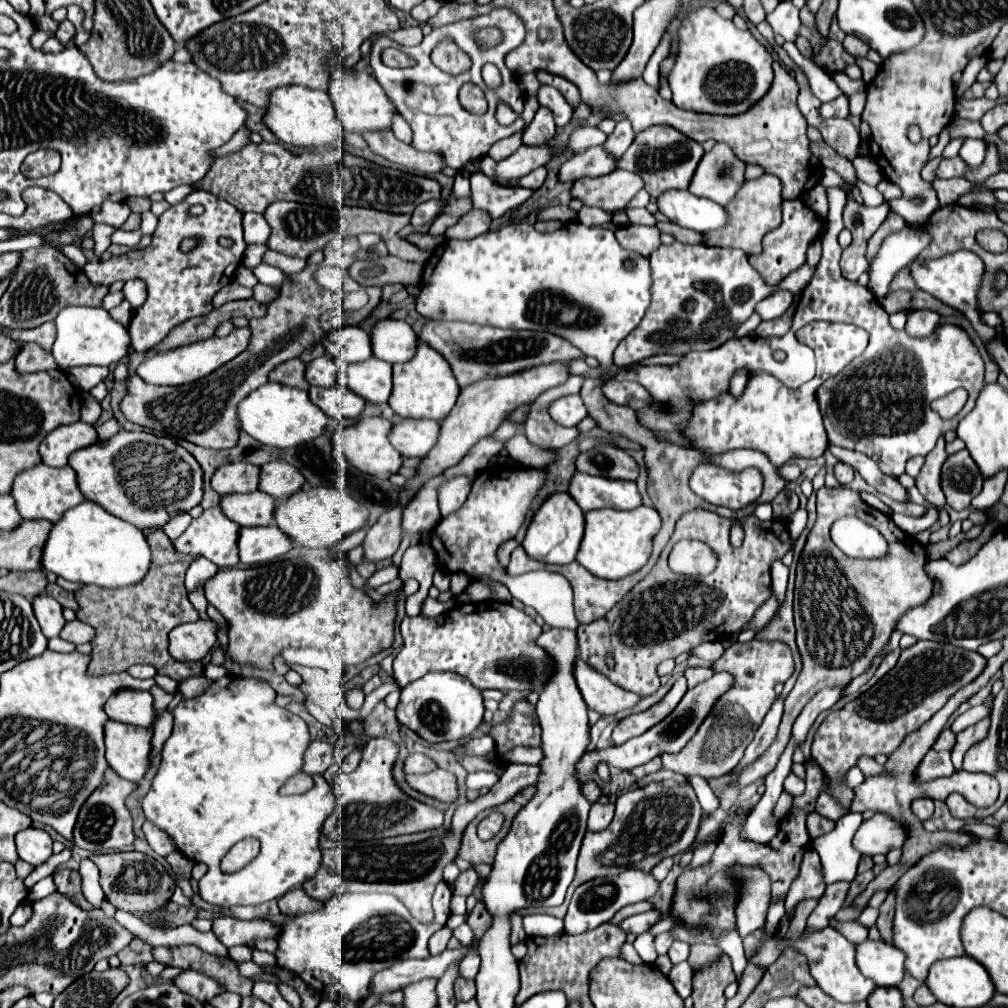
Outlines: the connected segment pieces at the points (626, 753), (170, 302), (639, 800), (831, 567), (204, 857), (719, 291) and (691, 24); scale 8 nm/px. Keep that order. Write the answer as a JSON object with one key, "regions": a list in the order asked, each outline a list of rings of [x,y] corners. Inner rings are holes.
{"regions":[[[[714,673],[708,681],[696,685],[694,689],[690,689],[690,691],[682,697],[682,701],[678,703],[678,707],[676,707],[664,721],[660,721],[660,725],[654,725],[654,727],[648,729],[644,735],[638,735],[638,737],[634,737],[632,741],[626,741],[624,745],[618,745],[618,747],[614,745],[614,747],[610,747],[610,749],[602,749],[602,751],[588,751],[588,753],[582,757],[580,765],[578,765],[578,775],[580,775],[580,779],[582,779],[584,783],[590,781],[590,775],[592,775],[592,771],[596,769],[596,765],[598,765],[600,761],[604,761],[604,763],[608,763],[608,765],[614,765],[614,767],[618,767],[618,769],[630,771],[630,769],[634,769],[634,767],[638,767],[638,765],[648,763],[648,761],[650,761],[652,757],[656,757],[656,755],[662,755],[662,753],[678,753],[678,751],[692,739],[692,735],[698,731],[700,723],[706,719],[706,715],[710,713],[710,709],[712,709],[714,703],[718,701],[718,697],[720,697],[724,691],[728,691],[730,685],[732,685],[732,677],[730,677],[728,673]]],[[[196,191],[188,195],[182,203],[172,205],[158,217],[158,227],[152,235],[152,243],[146,249],[130,251],[118,257],[110,257],[108,261],[94,261],[84,265],[86,277],[94,285],[112,285],[118,279],[142,279],[148,285],[148,299],[146,303],[136,309],[132,323],[128,327],[130,341],[136,351],[146,353],[150,347],[158,345],[172,327],[184,323],[186,319],[200,317],[212,311],[212,297],[222,289],[226,279],[232,275],[224,275],[226,269],[234,269],[242,261],[244,253],[244,237],[242,237],[242,213],[218,199],[208,191]],[[192,205],[204,205],[206,211],[200,217],[190,217],[188,209]],[[186,237],[198,237],[200,245],[190,253],[180,251],[180,241]],[[220,237],[232,239],[232,247],[222,247],[218,243]]],[[[668,779],[660,783],[648,783],[646,787],[624,791],[616,799],[616,813],[612,823],[598,833],[592,831],[586,833],[578,855],[576,877],[568,887],[566,901],[560,907],[548,909],[548,913],[554,917],[564,917],[572,891],[584,881],[590,881],[594,877],[604,877],[604,875],[616,875],[632,867],[650,871],[664,857],[684,853],[696,839],[700,817],[702,817],[700,803],[696,799],[694,789],[686,781]]],[[[824,486],[816,493],[816,523],[800,555],[798,579],[794,589],[796,643],[802,653],[804,667],[792,693],[784,701],[784,717],[776,741],[758,761],[754,761],[740,775],[738,789],[748,783],[754,783],[760,777],[766,777],[776,767],[780,753],[788,745],[792,725],[800,715],[800,711],[804,709],[804,705],[820,689],[832,685],[846,685],[848,681],[864,673],[872,665],[872,659],[888,643],[896,619],[904,615],[908,609],[920,605],[926,597],[930,597],[932,581],[924,571],[926,565],[924,547],[912,535],[896,527],[888,515],[880,513],[874,507],[870,509],[868,507],[870,505],[866,505],[860,499],[860,493],[848,487],[828,489]],[[844,515],[854,515],[866,521],[868,525],[876,527],[890,545],[888,559],[880,559],[880,561],[850,559],[842,551],[838,551],[838,547],[830,539],[830,527],[836,519]],[[826,553],[830,559],[826,559]]],[[[224,675],[216,681],[210,683],[210,687],[202,693],[202,695],[196,695],[194,699],[184,699],[180,701],[180,705],[174,709],[174,729],[172,729],[172,735],[170,739],[164,743],[164,749],[162,749],[162,765],[152,781],[152,789],[148,791],[148,795],[142,799],[142,807],[144,807],[144,813],[146,813],[146,819],[152,821],[156,827],[164,829],[176,843],[178,851],[182,855],[186,855],[190,861],[198,861],[198,863],[206,863],[208,865],[208,873],[202,877],[200,881],[200,897],[210,903],[210,905],[216,905],[216,907],[234,907],[234,905],[258,905],[258,903],[264,903],[264,901],[270,901],[270,899],[276,899],[276,897],[282,897],[286,891],[290,891],[292,887],[308,881],[308,877],[312,877],[312,873],[318,871],[320,867],[320,859],[322,859],[322,853],[318,849],[318,837],[320,837],[320,825],[324,823],[324,819],[332,813],[334,809],[334,797],[332,797],[332,789],[330,785],[326,783],[326,779],[322,775],[314,777],[314,787],[306,793],[301,795],[281,796],[278,793],[278,789],[286,783],[288,777],[300,773],[302,769],[302,757],[304,757],[304,751],[306,747],[310,745],[310,733],[308,733],[308,727],[306,723],[282,709],[282,707],[276,707],[274,705],[274,697],[276,697],[276,691],[270,687],[270,683],[264,679],[264,677],[258,677],[258,675]],[[246,837],[256,837],[260,839],[260,853],[246,865],[242,867],[240,871],[234,871],[234,873],[222,873],[220,871],[220,859],[228,853],[228,849],[232,845],[236,845],[238,841],[246,839]]],[[[674,241],[672,245],[660,245],[652,257],[652,301],[648,313],[640,321],[640,325],[620,341],[618,349],[614,351],[616,365],[632,365],[656,353],[666,355],[684,355],[688,351],[708,351],[714,347],[724,345],[728,339],[736,335],[736,329],[754,313],[756,303],[764,297],[772,295],[778,289],[790,289],[794,295],[802,293],[802,289],[812,279],[814,267],[802,265],[800,269],[792,271],[780,285],[768,287],[764,279],[758,275],[756,269],[750,267],[748,255],[740,249],[722,249],[722,247],[708,247],[708,245],[686,245]]],[[[702,5],[694,11],[690,11],[678,29],[678,59],[668,75],[670,89],[672,89],[672,101],[676,107],[696,113],[708,113],[708,115],[740,115],[746,113],[764,93],[772,87],[772,55],[770,51],[760,45],[750,31],[740,31],[734,27],[730,19],[724,19],[716,13],[712,5]]]]}

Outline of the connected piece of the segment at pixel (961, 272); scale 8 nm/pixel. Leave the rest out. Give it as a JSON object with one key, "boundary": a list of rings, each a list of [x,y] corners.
{"boundary":[[[956,251],[956,253],[944,255],[944,257],[934,259],[934,261],[912,261],[908,265],[908,271],[912,273],[912,279],[916,281],[918,289],[944,301],[944,305],[952,305],[952,309],[964,313],[970,319],[973,328],[984,344],[997,335],[995,328],[986,325],[981,320],[981,313],[976,305],[976,293],[978,293],[978,285],[980,285],[982,271],[984,271],[984,265],[976,253]]]}

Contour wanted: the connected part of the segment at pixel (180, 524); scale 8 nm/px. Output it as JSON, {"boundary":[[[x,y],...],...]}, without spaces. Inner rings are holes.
{"boundary":[[[182,513],[180,517],[174,517],[172,521],[168,521],[162,531],[174,541],[176,537],[180,537],[180,535],[186,531],[186,527],[190,525],[190,521],[192,521],[192,517],[190,517],[188,513]]]}

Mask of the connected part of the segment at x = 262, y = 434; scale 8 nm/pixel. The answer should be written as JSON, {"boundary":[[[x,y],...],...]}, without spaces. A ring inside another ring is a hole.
{"boundary":[[[268,381],[260,385],[260,389],[252,391],[244,401],[240,401],[238,423],[240,429],[256,441],[276,449],[288,449],[322,435],[328,417],[308,399],[308,393],[304,389],[292,389],[288,385]]]}

